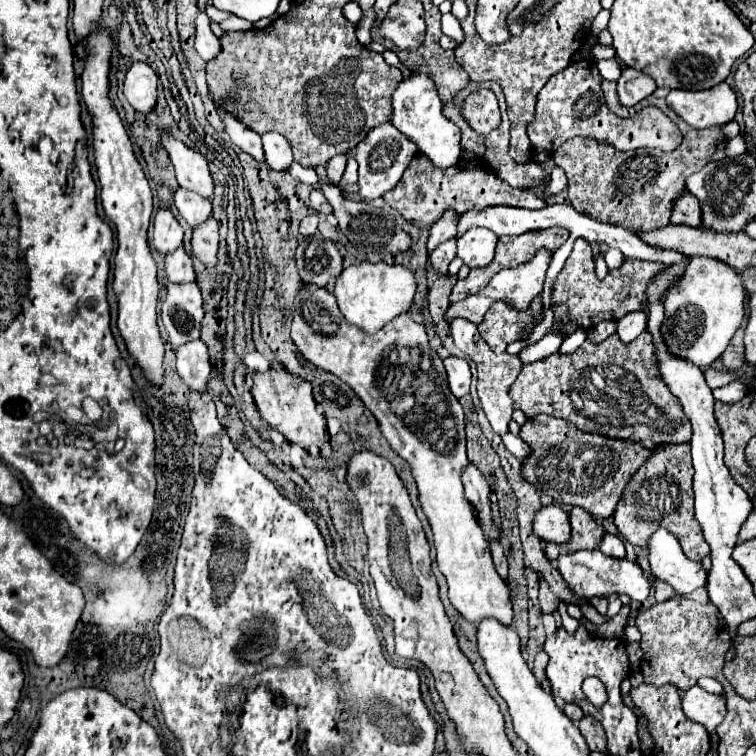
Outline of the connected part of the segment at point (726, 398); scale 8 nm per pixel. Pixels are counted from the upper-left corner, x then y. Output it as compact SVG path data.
M732 381L720 389L714 389L714 399L716 401L724 401L724 403L734 403L734 401L740 401L744 395L746 395L748 387L740 381Z

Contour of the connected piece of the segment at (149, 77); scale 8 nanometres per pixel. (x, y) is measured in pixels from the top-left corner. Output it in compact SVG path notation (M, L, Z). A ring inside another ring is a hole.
M134 63L128 67L124 79L124 95L128 103L142 115L148 115L156 107L158 75L148 63Z

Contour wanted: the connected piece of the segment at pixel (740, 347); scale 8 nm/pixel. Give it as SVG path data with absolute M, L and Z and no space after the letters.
M744 325L738 329L738 333L734 335L732 343L728 345L728 349L724 351L722 365L728 371L738 371L744 365L744 343L742 343L742 335L744 335Z

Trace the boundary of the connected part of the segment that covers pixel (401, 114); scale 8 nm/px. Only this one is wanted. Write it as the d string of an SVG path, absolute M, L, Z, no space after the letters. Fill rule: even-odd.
M412 73L410 79L402 81L392 95L392 105L394 105L394 115L392 115L394 127L398 131L402 131L410 141L414 141L418 145L420 153L424 153L434 163L434 167L448 169L458 163L460 153L462 153L460 129L450 119L444 119L442 101L428 75Z

